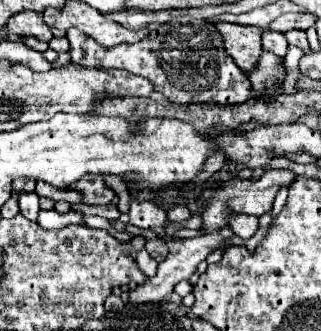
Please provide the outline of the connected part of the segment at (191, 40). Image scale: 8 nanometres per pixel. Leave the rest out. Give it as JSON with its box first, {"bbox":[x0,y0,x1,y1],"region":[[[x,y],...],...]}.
{"bbox":[66,17,256,105],"region":[[[178,17],[150,31],[146,39],[138,43],[122,43],[116,47],[102,47],[88,35],[82,35],[78,29],[68,29],[66,37],[70,41],[70,57],[76,65],[90,69],[126,69],[134,75],[150,79],[150,83],[154,83],[154,91],[166,95],[166,99],[174,105],[204,101],[236,105],[256,97],[254,91],[250,91],[246,73],[242,73],[236,63],[230,61],[222,35],[208,21]]]}

